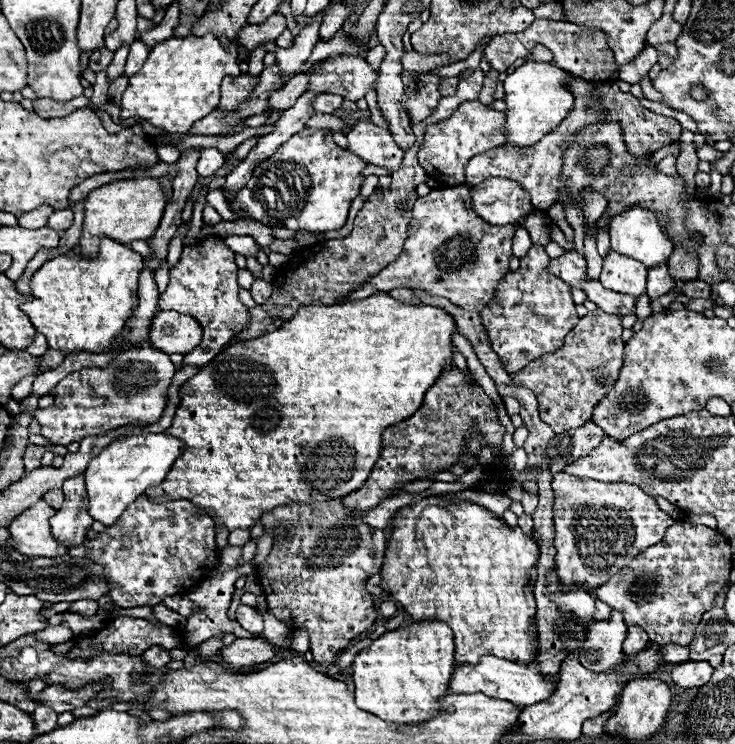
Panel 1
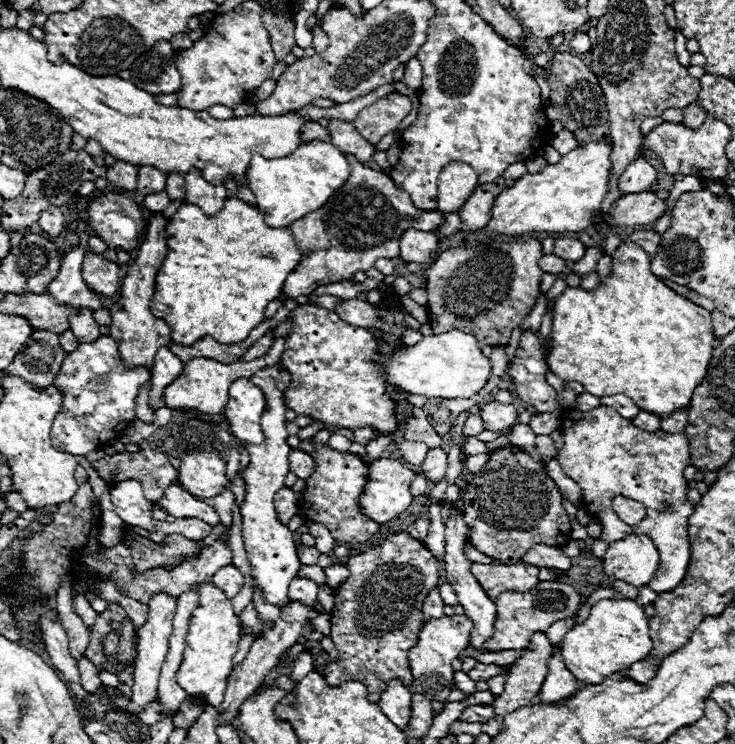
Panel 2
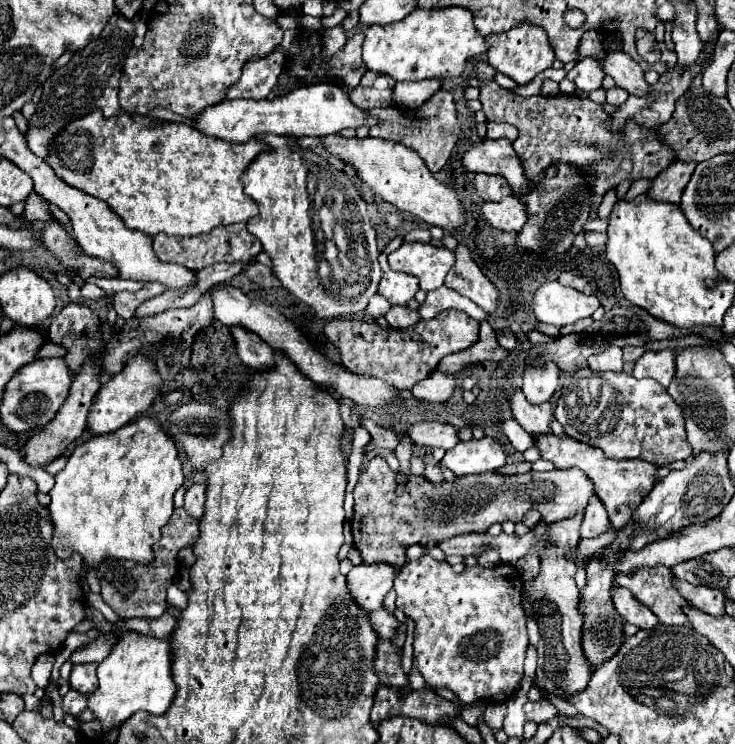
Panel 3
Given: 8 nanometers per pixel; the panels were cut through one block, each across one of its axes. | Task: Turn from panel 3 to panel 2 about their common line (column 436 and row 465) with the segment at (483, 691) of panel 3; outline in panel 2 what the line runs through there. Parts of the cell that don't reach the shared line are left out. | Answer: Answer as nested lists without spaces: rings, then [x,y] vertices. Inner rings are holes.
[[[598,406],[590,412],[574,408],[564,410],[560,430],[564,434],[564,450],[556,456],[556,460],[582,488],[584,508],[602,524],[604,540],[612,544],[626,534],[646,534],[654,546],[658,546],[662,558],[662,566],[658,566],[650,588],[656,592],[676,588],[688,570],[688,520],[694,514],[694,506],[686,496],[688,482],[684,478],[684,468],[690,464],[686,434],[640,430],[630,420],[622,418],[614,408],[606,406]],[[616,496],[642,502],[646,508],[644,520],[636,526],[624,524],[612,510],[612,500]]]

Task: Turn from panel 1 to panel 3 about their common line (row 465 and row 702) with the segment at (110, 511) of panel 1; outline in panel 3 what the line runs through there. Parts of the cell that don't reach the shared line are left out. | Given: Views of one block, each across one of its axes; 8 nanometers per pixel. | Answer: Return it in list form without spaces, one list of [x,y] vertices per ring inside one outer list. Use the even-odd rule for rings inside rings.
[[[124,632],[118,636],[118,642],[112,646],[110,654],[98,664],[98,690],[88,698],[88,708],[96,714],[102,728],[114,728],[126,722],[134,712],[144,710],[148,714],[164,714],[172,700],[176,698],[176,684],[172,680],[172,640],[168,638],[154,638],[140,632]]]

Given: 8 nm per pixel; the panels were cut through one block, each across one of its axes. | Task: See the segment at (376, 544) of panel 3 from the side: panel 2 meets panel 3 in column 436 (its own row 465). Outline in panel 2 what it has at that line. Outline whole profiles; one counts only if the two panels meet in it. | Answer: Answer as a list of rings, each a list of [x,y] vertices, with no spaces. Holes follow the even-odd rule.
[[[510,448],[492,452],[482,470],[470,480],[464,522],[470,528],[470,544],[502,564],[518,564],[534,544],[562,546],[572,532],[556,482],[530,454],[512,452]]]

